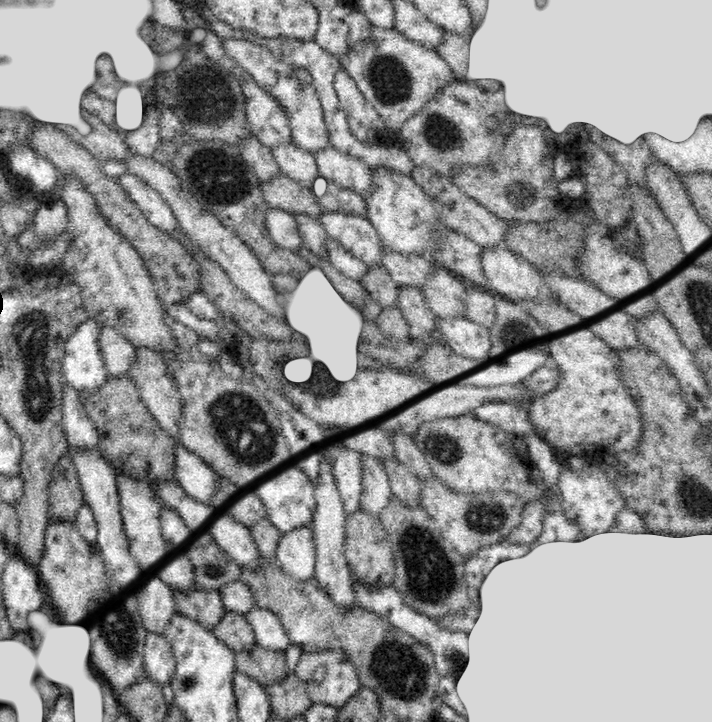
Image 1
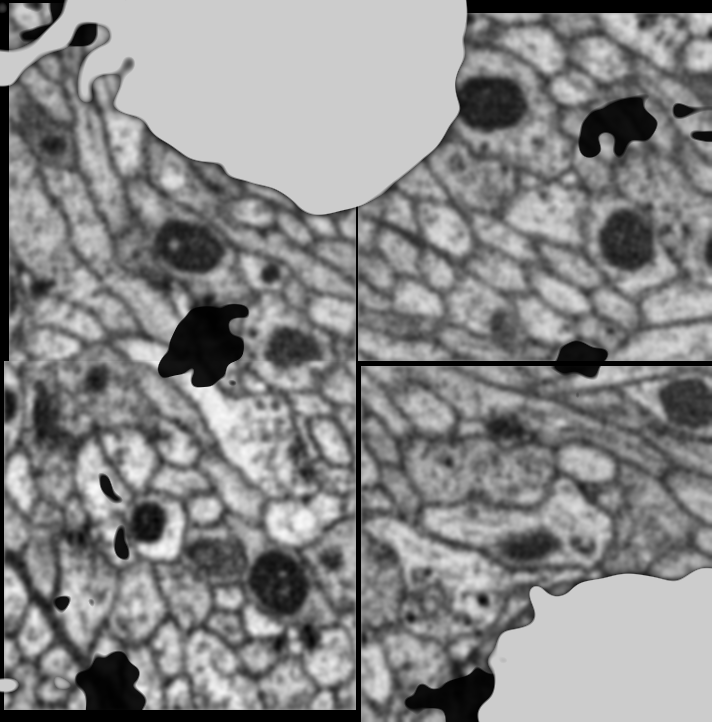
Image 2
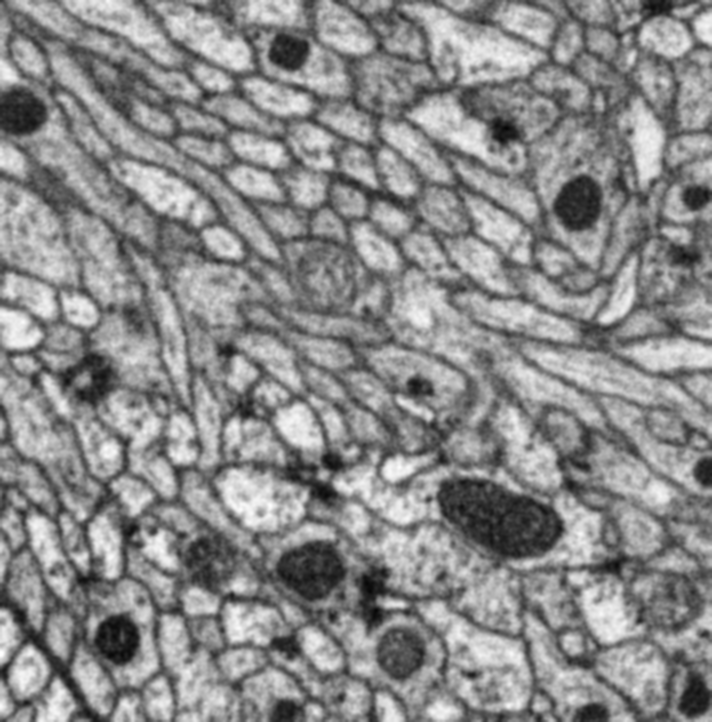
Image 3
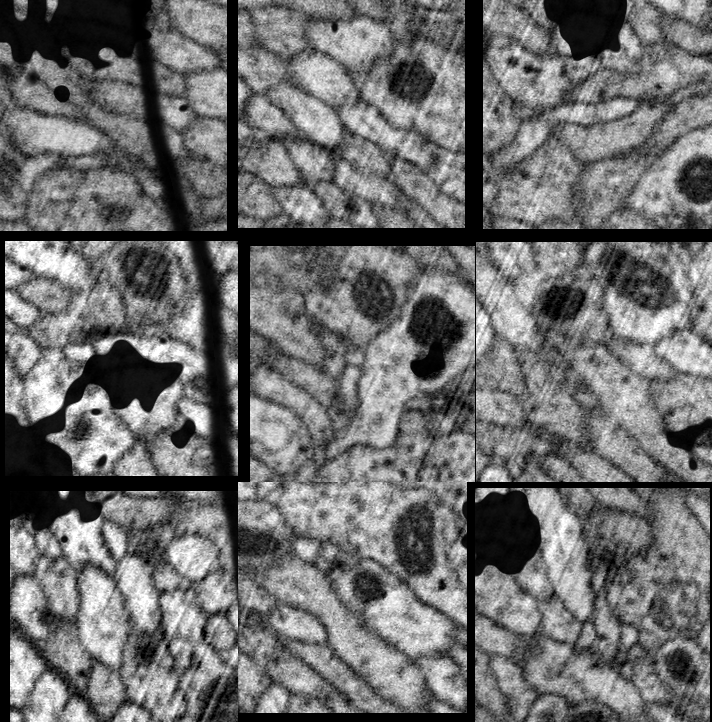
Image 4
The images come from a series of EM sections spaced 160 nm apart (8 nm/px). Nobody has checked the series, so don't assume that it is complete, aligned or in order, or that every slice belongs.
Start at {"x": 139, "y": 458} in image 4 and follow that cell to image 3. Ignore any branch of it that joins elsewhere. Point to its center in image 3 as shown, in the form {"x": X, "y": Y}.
{"x": 136, "y": 498}

